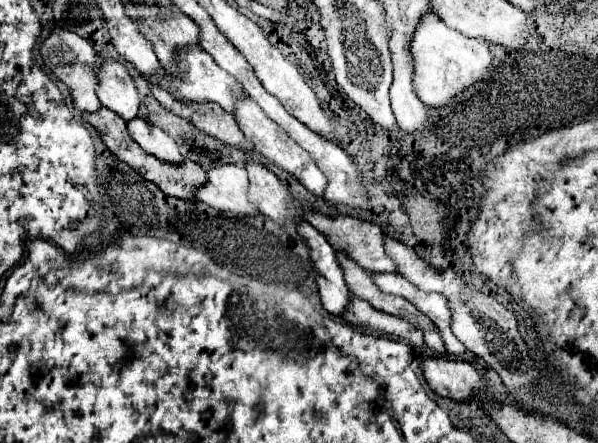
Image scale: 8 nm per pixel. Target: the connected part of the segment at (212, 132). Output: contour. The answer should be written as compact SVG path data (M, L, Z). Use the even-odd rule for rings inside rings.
M150 86L154 98L168 110L172 110L174 114L190 120L196 128L200 128L202 132L206 132L208 136L214 136L218 140L222 140L224 144L232 144L232 146L240 146L240 148L252 148L252 144L248 144L248 140L244 138L242 130L238 128L236 120L232 114L228 114L224 108L220 108L218 104L198 104L198 102L182 102L172 98L170 92L158 88L158 86Z

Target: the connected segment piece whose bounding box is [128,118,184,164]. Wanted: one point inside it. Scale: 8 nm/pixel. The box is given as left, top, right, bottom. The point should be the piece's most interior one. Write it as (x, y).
(153, 139)

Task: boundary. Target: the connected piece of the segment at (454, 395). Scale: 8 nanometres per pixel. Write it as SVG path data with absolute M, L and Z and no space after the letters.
M430 356L420 364L428 386L452 400L470 400L470 394L486 388L486 380L468 362Z

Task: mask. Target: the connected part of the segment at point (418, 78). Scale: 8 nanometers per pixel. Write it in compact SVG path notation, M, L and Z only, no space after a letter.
M428 12L420 18L420 24L416 26L412 40L410 40L410 54L412 54L412 62L414 62L414 92L426 106L436 106L436 108L448 104L452 100L452 96L456 96L456 92L462 92L462 88L472 86L474 80L482 80L486 76L486 68L492 62L490 48L484 40L468 38L468 36L448 28L434 12Z

